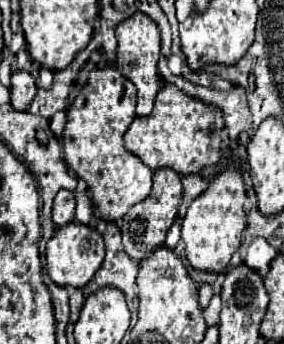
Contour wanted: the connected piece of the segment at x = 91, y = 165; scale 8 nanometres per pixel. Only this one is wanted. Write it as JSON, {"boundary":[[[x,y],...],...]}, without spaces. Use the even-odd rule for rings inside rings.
{"boundary":[[[116,66],[94,68],[88,82],[68,110],[68,122],[62,134],[66,164],[78,178],[86,180],[94,216],[102,220],[122,218],[130,206],[144,200],[152,190],[152,170],[134,154],[124,150],[124,132],[136,116],[136,86],[116,70]]]}

